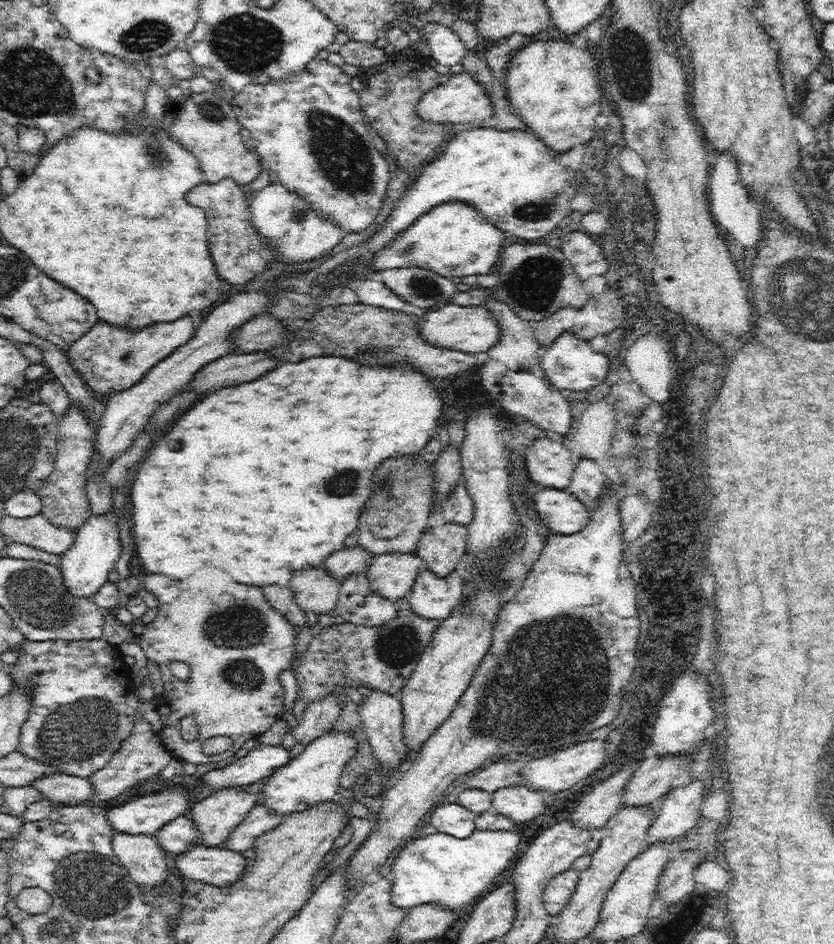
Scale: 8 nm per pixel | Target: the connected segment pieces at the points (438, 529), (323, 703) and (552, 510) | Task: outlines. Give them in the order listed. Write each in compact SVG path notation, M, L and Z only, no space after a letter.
M455 522L424 528L416 553L436 576L454 572L460 557L467 552L467 527Z
M330 694L324 699L306 705L306 710L302 713L302 721L294 730L295 742L308 746L314 738L332 732L338 716L342 714L343 702L340 694Z
M545 488L534 496L535 510L560 534L580 532L590 520L590 510L568 489Z

